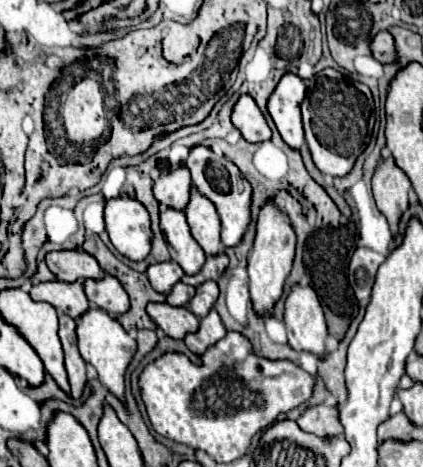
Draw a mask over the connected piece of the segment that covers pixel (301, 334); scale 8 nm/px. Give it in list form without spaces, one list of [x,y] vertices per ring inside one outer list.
[[[294,284],[284,302],[284,324],[288,332],[288,344],[300,352],[324,354],[324,340],[328,334],[324,312],[316,292],[310,286]]]

